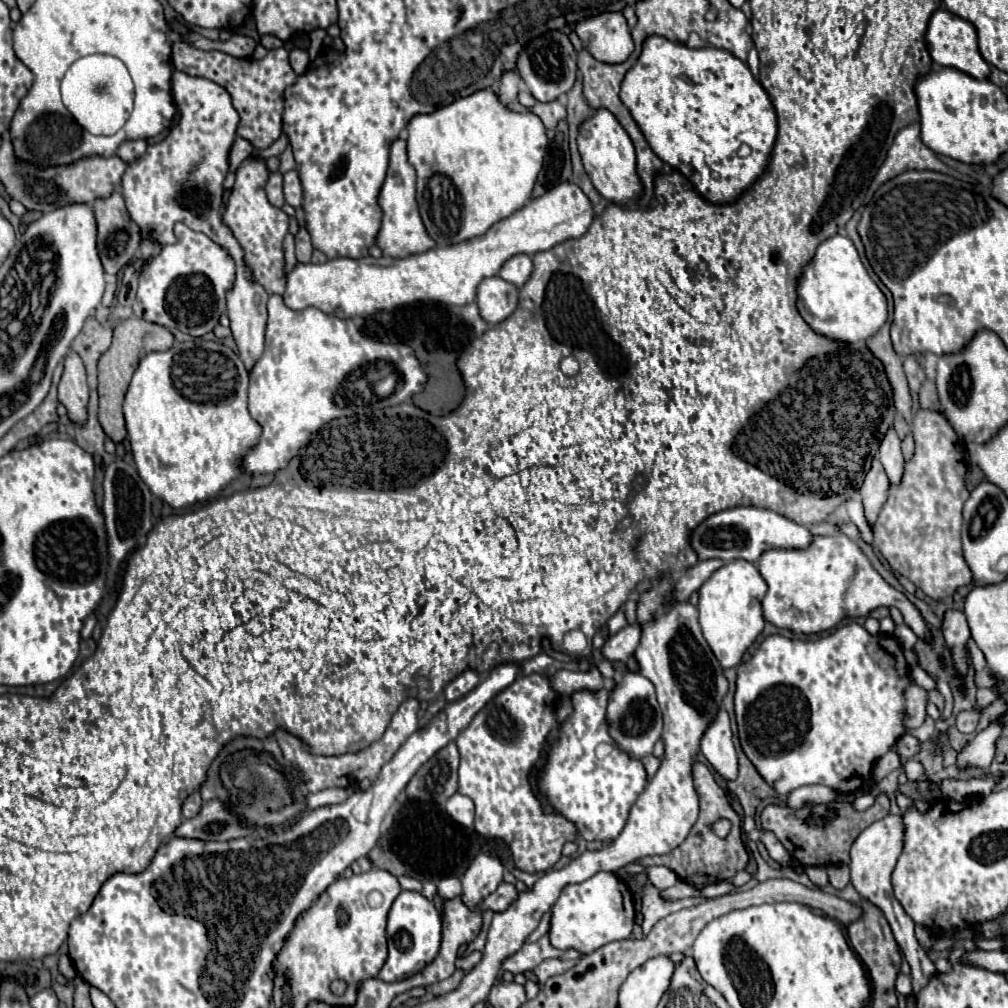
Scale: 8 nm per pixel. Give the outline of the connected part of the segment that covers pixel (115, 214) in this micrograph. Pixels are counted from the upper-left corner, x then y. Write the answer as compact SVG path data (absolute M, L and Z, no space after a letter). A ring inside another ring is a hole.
M113 192L107 200L95 200L93 212L95 212L95 220L97 220L97 230L99 230L97 252L99 252L103 270L107 274L119 274L119 270L125 268L131 262L131 258L135 258L135 254L139 250L139 242L141 242L139 226L129 218L123 196L119 192Z

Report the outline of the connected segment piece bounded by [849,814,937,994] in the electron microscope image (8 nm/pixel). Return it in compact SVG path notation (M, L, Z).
M889 814L883 820L873 822L871 826L867 826L859 838L855 840L853 848L851 848L851 884L855 886L855 890L867 898L869 902L873 902L875 906L879 906L883 910L883 914L887 916L891 930L895 934L897 944L901 946L909 966L911 966L911 978L913 978L913 994L917 994L923 986L927 986L929 978L937 972L933 962L929 960L927 952L919 946L915 934L913 934L913 920L907 916L907 912L903 910L901 902L895 898L893 894L893 886L891 886L891 872L895 870L897 858L903 852L903 836L905 836L905 828L903 828L903 818L897 814Z

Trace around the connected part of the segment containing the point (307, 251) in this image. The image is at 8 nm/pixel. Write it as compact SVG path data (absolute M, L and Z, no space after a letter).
M305 228L299 230L299 234L295 236L295 252L297 252L297 262L307 264L311 262L311 254L313 254L313 244L309 238L309 232Z

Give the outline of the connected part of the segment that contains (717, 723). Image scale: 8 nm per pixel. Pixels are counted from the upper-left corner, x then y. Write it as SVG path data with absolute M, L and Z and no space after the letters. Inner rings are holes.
M721 708L715 716L715 720L709 724L701 738L703 746L701 752L705 754L707 762L725 778L735 780L737 778L737 752L733 748L731 740L731 726L729 716L725 708Z

